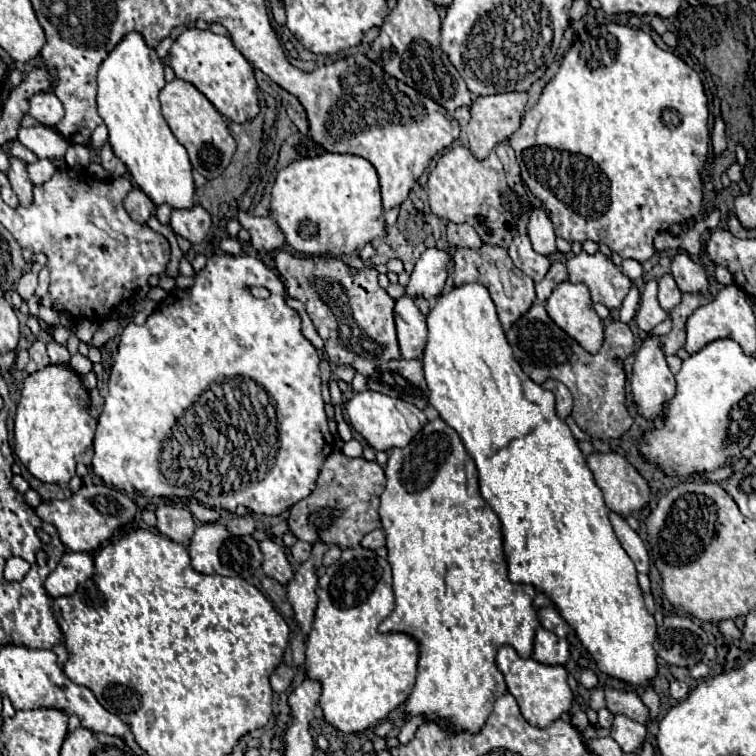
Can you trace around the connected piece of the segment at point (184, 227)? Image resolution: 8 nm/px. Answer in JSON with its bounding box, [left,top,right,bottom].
[170,205,210,245]

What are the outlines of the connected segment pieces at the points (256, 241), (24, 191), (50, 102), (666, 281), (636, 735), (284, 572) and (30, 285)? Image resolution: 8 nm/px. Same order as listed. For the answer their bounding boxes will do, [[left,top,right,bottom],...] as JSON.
[[238,210,286,251],[6,155,32,205],[28,91,64,127],[658,275,680,311],[610,715,646,753],[260,539,294,585],[16,271,38,301]]

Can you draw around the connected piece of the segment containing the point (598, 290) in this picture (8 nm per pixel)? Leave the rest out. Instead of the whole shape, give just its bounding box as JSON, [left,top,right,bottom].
[566,253,632,309]

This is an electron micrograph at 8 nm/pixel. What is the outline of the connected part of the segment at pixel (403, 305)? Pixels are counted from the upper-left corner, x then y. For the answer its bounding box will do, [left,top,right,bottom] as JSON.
[394,295,428,359]

